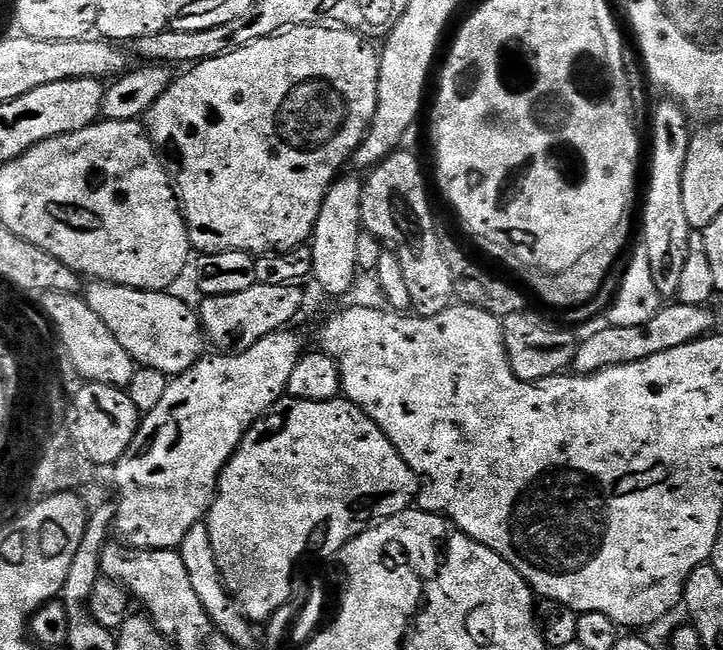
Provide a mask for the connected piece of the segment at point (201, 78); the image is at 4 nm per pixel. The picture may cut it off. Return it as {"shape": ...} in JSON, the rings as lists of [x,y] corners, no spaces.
{"shape":[[[307,24],[301,28],[290,28],[267,36],[261,40],[250,42],[238,50],[225,56],[203,60],[187,69],[185,76],[177,75],[172,85],[154,102],[154,106],[146,114],[146,127],[153,144],[159,146],[165,153],[176,155],[174,172],[174,187],[179,199],[184,220],[188,224],[188,238],[193,249],[201,253],[225,252],[228,248],[242,250],[253,254],[265,252],[285,252],[297,248],[311,237],[314,226],[318,222],[318,210],[322,210],[322,202],[326,198],[332,181],[341,175],[340,167],[352,159],[352,153],[364,140],[372,119],[376,113],[378,98],[378,70],[380,69],[380,52],[371,39],[358,32],[339,26],[321,26]]]}

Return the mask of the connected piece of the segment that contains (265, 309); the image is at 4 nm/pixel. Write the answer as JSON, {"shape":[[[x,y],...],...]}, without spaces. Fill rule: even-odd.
{"shape":[[[255,284],[250,290],[238,290],[238,294],[204,296],[198,304],[200,326],[205,337],[217,344],[217,349],[229,353],[245,352],[262,338],[279,333],[304,308],[304,292],[300,284],[266,286]]]}

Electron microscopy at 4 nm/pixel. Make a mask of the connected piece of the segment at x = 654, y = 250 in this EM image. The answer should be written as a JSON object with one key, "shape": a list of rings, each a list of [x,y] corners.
{"shape":[[[664,98],[664,101],[656,108],[656,113],[652,116],[652,152],[656,157],[652,160],[652,169],[648,172],[648,197],[643,197],[642,200],[642,212],[644,208],[644,244],[642,244],[643,251],[647,252],[648,257],[650,258],[650,274],[654,274],[654,286],[658,286],[661,297],[672,298],[675,297],[676,291],[678,290],[678,282],[682,279],[682,269],[686,266],[686,254],[688,253],[688,247],[690,246],[690,227],[686,220],[685,207],[682,202],[682,180],[683,180],[683,168],[686,166],[686,154],[688,147],[691,144],[694,132],[693,129],[688,129],[688,116],[684,112],[685,109],[681,107],[675,99]]]}

